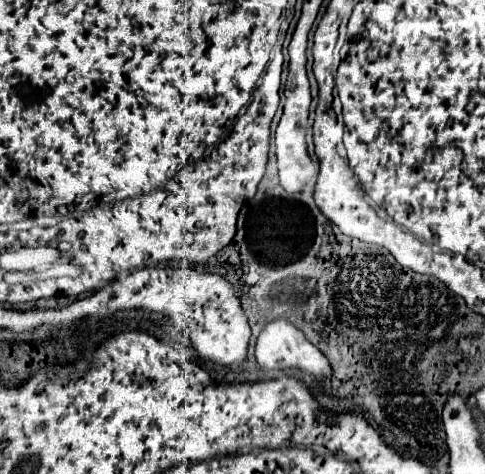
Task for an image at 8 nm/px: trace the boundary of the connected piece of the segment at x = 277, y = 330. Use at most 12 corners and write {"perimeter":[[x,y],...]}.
{"perimeter":[[295,324],[263,326],[255,358],[263,370],[331,376],[327,358]]}

